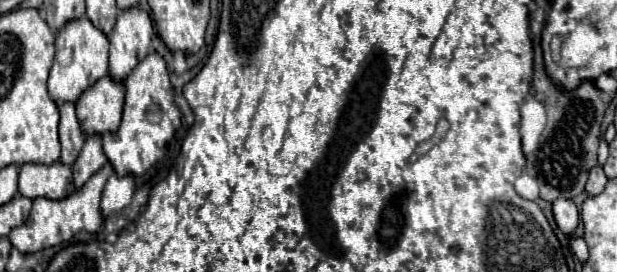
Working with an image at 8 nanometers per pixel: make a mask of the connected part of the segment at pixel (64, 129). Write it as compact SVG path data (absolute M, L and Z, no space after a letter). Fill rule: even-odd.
M63 103L59 107L59 143L61 143L61 161L65 165L73 165L79 157L79 149L83 147L85 135L81 133L81 127L75 117L75 105Z

